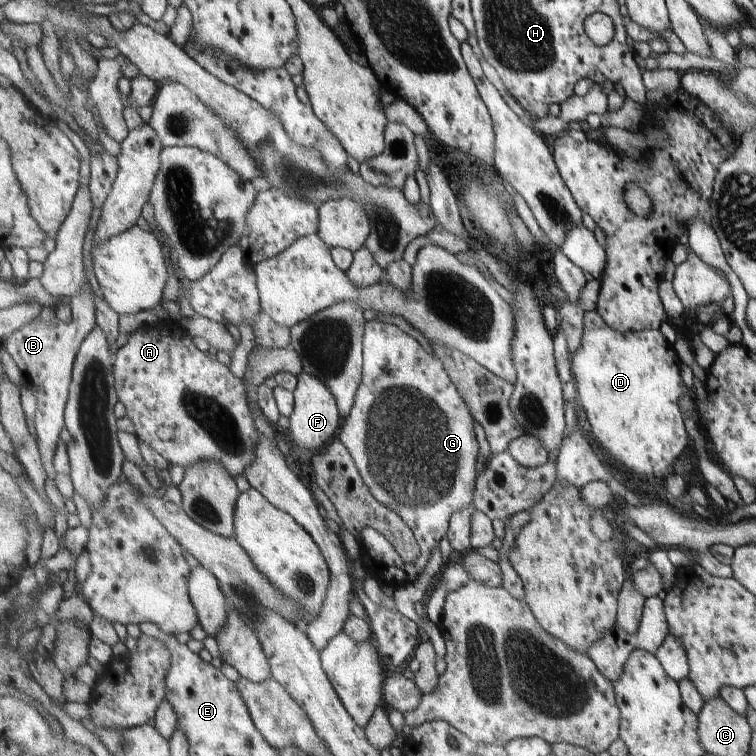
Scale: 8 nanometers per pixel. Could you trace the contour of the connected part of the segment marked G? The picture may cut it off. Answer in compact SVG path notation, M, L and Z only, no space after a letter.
M367 321L364 330L364 369L361 386L337 438L349 449L374 497L396 512L414 532L421 554L416 563L405 563L400 552L381 532L365 527L358 539L366 570L392 588L417 580L427 568L433 550L445 538L452 516L474 504L479 474L479 440L475 436L472 410L443 370L441 360L429 354L413 336L389 322Z

